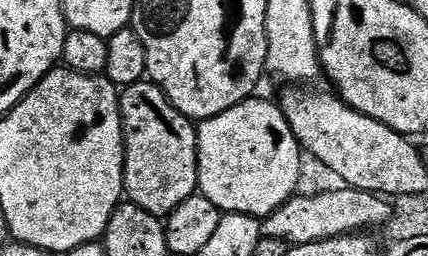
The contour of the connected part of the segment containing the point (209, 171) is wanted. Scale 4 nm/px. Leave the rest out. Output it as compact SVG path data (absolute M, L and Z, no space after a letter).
M251 96L246 101L220 112L214 118L197 123L198 131L198 190L223 214L247 214L263 220L294 197L299 189L300 162L303 149L282 115L281 105L265 102L259 96Z

